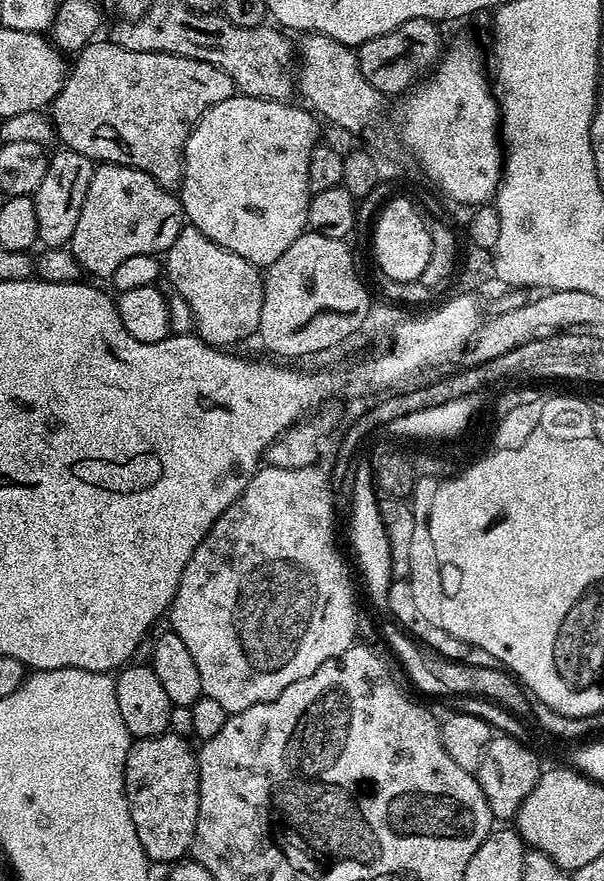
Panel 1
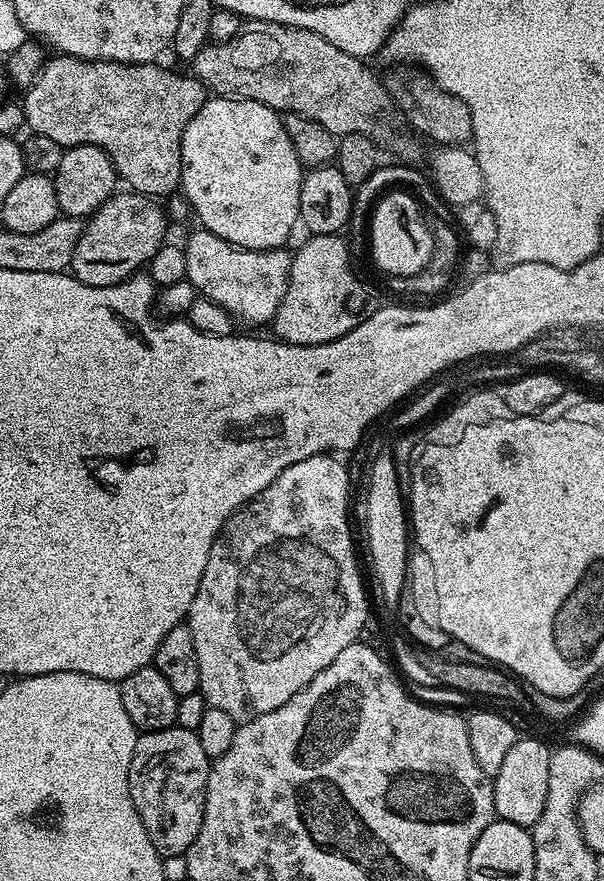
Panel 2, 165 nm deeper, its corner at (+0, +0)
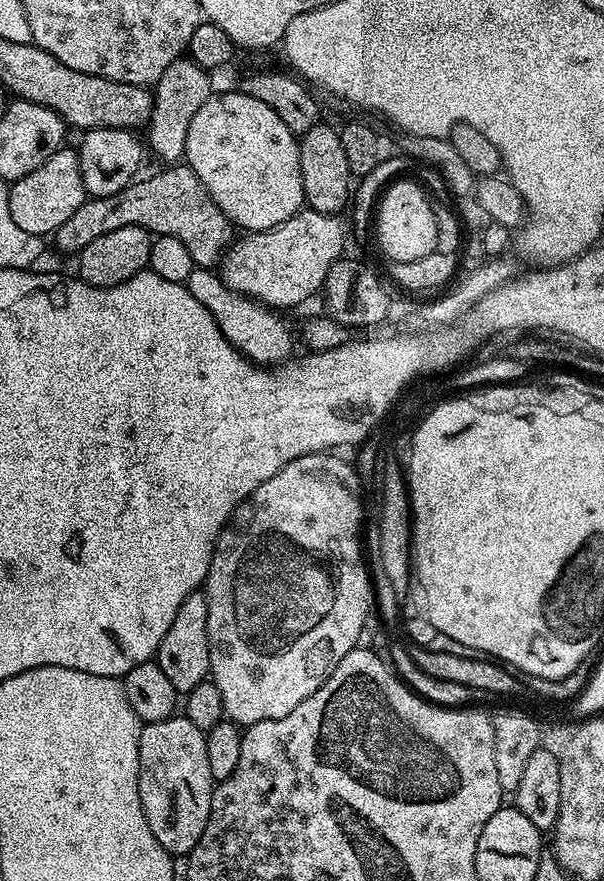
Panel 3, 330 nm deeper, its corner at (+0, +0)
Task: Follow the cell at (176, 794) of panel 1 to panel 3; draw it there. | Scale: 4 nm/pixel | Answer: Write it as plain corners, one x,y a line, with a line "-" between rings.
182,714
166,720
144,724
140,729
140,777
138,794
146,822
154,830
154,838
166,851
176,856
187,856
202,838
210,814
214,781
210,761
206,758
206,733
198,730

